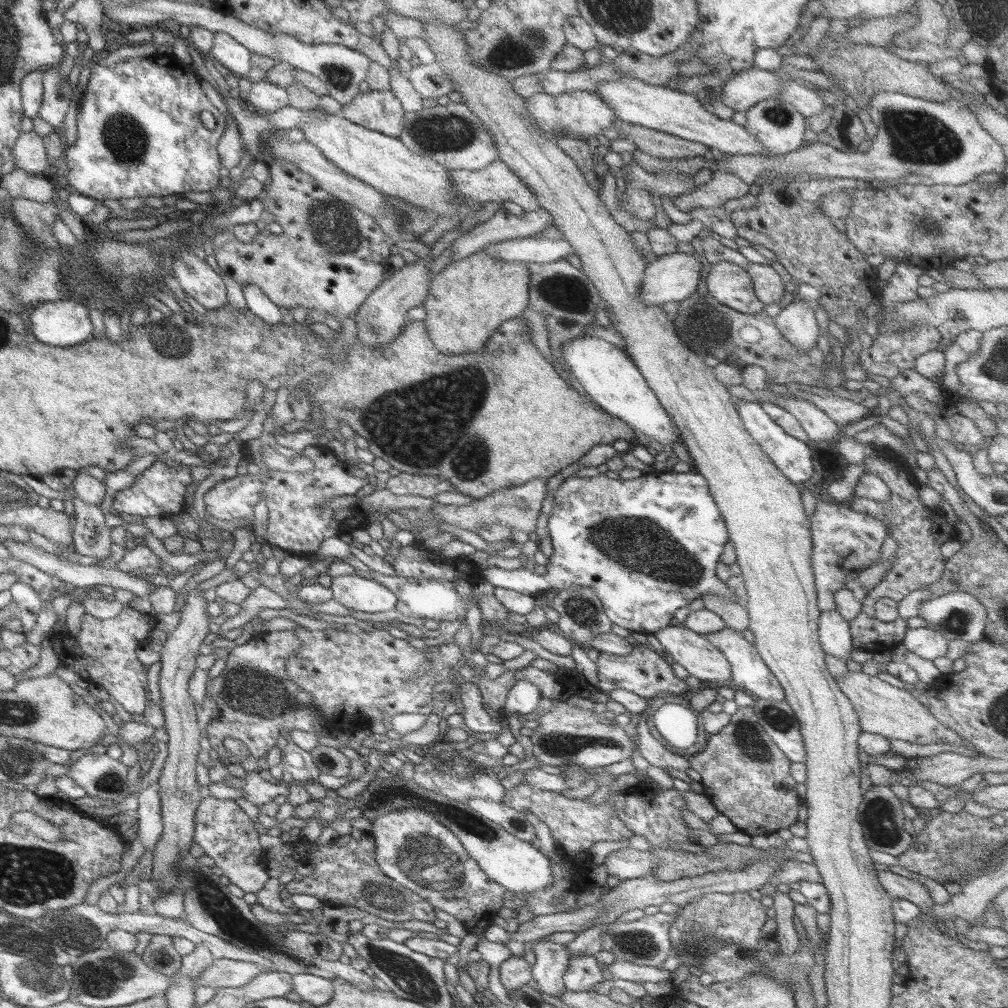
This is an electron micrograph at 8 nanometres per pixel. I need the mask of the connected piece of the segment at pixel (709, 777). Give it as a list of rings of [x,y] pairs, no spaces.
[[[753,706],[738,707],[720,732],[708,735],[704,752],[688,758],[688,764],[700,774],[704,794],[738,831],[754,837],[774,834],[796,824],[802,798],[796,792],[797,782],[790,774],[793,763],[762,728]]]

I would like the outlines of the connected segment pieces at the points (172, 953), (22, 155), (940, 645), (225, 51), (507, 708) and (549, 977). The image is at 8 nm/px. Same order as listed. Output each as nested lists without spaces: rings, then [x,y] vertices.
[[[152,935],[141,957],[147,966],[154,967],[155,971],[170,976],[178,972],[183,956],[175,949],[173,936]]]
[[[22,131],[18,136],[12,148],[12,159],[14,159],[16,169],[30,175],[42,176],[53,166],[50,158],[46,155],[43,138],[33,131]]]
[[[912,628],[906,632],[900,645],[920,658],[933,661],[946,656],[948,643],[949,641],[944,636],[940,636],[940,632],[936,632],[936,630]]]
[[[214,33],[210,55],[240,78],[246,77],[250,70],[252,53],[229,34]]]
[[[525,674],[525,678],[518,679],[516,684],[514,684],[514,687],[508,692],[508,697],[506,698],[502,715],[504,717],[518,716],[523,719],[526,714],[530,714],[530,712],[534,712],[534,710],[537,709],[541,699],[540,690],[536,687],[536,685],[528,680],[527,675]]]
[[[538,940],[532,945],[536,963],[531,966],[531,977],[538,984],[538,992],[550,996],[561,996],[565,993],[564,973],[569,967],[571,957],[567,945],[552,941]]]

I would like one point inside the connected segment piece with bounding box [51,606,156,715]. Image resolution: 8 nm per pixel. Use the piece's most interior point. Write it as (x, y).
(103, 652)

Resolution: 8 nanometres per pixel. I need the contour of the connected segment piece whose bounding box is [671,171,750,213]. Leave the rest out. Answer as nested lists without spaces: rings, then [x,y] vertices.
[[[714,171],[712,178],[693,192],[672,197],[672,204],[684,213],[698,208],[719,208],[732,199],[742,198],[749,194],[749,185],[740,178],[726,172]]]

